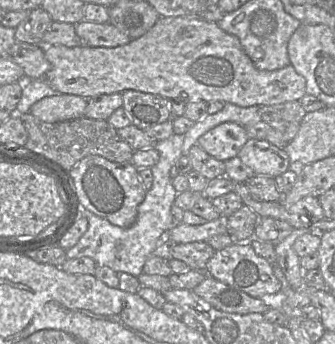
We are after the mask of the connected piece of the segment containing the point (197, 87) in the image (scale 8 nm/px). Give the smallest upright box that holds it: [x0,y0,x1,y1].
[43,16,306,107]

